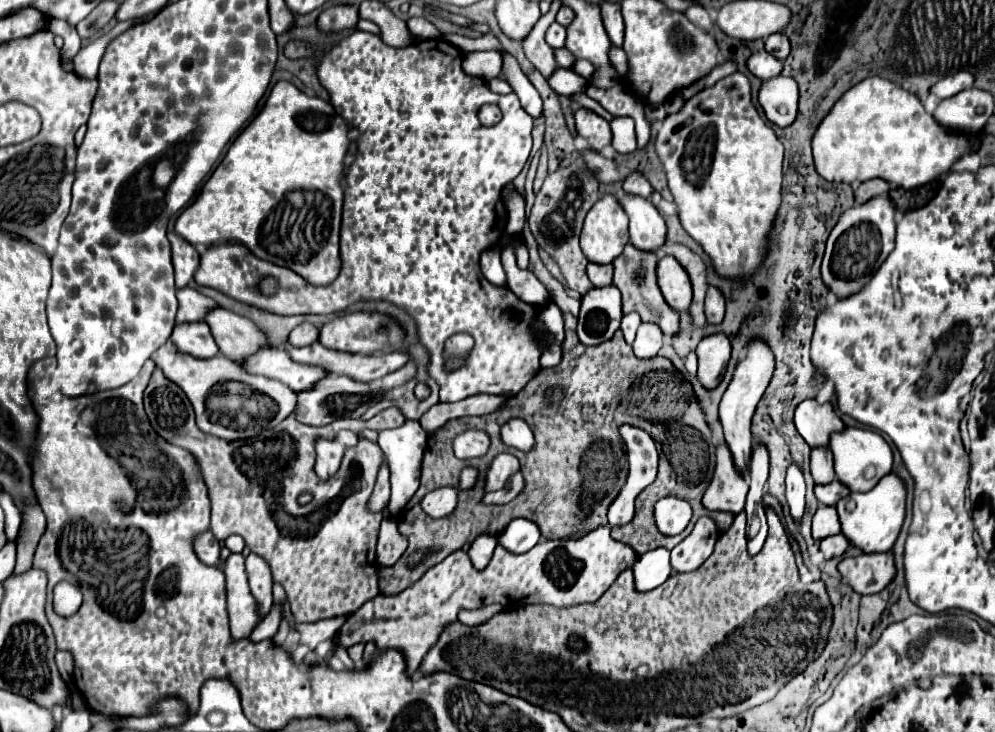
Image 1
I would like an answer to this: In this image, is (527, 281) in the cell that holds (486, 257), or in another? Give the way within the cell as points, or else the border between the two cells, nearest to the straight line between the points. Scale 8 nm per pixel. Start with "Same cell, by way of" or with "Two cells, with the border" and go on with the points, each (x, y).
Two cells, with the border (501, 248), (500, 259), (503, 268), (505, 269), (505, 274), (507, 274), (506, 285)

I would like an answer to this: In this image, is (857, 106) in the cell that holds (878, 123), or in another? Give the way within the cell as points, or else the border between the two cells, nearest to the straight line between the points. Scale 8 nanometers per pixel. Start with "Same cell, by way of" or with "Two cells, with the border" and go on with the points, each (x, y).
Same cell, by way of (885, 115)

